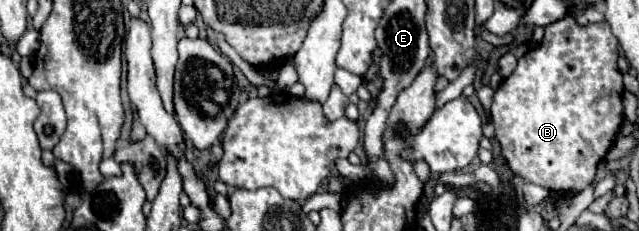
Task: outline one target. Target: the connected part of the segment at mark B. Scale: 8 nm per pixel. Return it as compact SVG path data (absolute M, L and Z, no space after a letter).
M567 16L545 28L545 38L537 50L519 60L515 72L493 96L495 134L513 174L549 192L579 194L593 182L597 164L609 152L623 124L623 74L617 68L617 58L619 44L607 22L579 26L573 16Z

